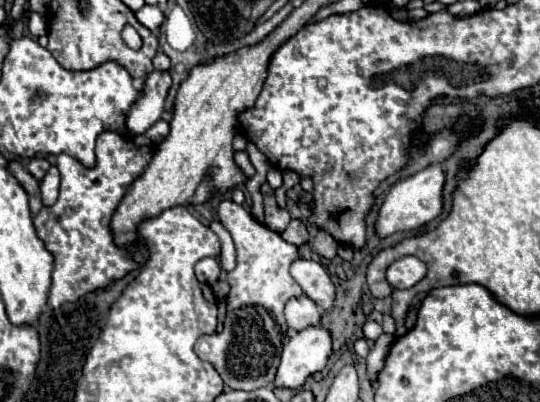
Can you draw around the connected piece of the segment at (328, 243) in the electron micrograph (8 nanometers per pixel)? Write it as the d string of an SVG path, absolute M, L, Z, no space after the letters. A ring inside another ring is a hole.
M319 230L319 234L315 236L315 244L313 244L313 250L319 254L319 256L323 256L323 258L327 258L327 260L333 260L335 256L337 256L337 240L329 234L329 232L325 232L325 230Z

